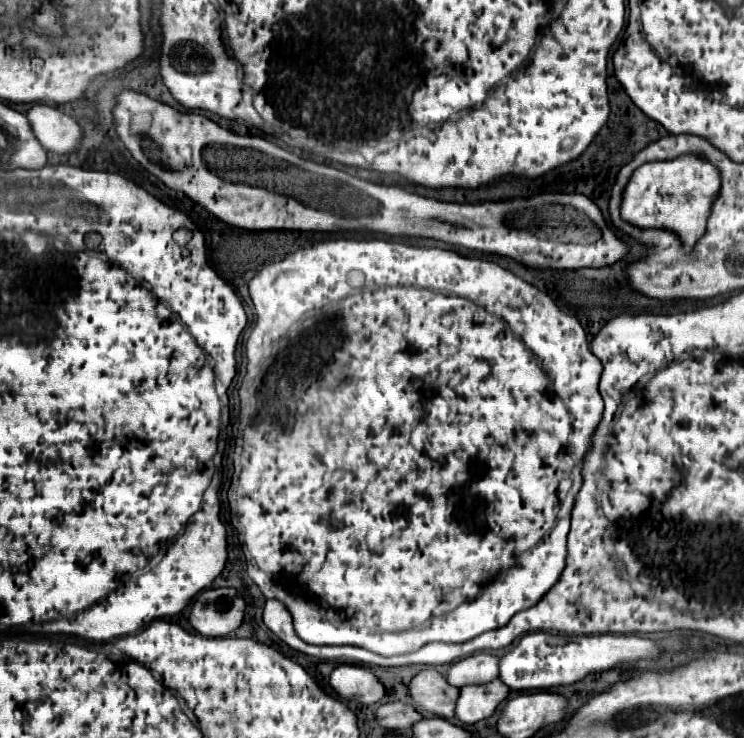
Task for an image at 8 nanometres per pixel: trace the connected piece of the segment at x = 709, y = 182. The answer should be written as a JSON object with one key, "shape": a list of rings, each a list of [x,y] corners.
{"shape":[[[681,155],[673,161],[651,161],[641,165],[623,193],[621,217],[637,227],[663,227],[675,231],[685,249],[703,235],[713,199],[719,193],[719,169],[697,155]]]}

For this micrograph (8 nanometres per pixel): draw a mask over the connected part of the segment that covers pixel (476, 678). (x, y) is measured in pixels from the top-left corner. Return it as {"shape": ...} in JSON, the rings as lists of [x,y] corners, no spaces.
{"shape":[[[475,653],[451,665],[447,681],[455,687],[485,685],[499,677],[499,657],[491,653]]]}

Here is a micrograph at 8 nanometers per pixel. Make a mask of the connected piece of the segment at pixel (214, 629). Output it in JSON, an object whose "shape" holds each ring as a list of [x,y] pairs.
{"shape":[[[207,589],[193,609],[189,623],[205,637],[225,637],[233,633],[245,617],[245,599],[237,589]]]}

